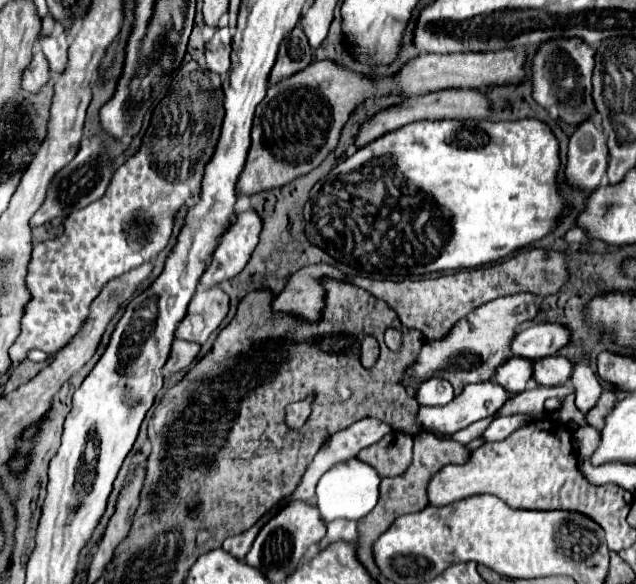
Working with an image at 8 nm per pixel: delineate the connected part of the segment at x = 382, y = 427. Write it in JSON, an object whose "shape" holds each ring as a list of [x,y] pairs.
{"shape":[[[365,418],[359,420],[355,424],[351,424],[349,428],[345,428],[343,432],[337,432],[331,436],[331,442],[327,448],[321,448],[317,452],[317,456],[313,458],[313,462],[309,464],[305,476],[301,478],[301,484],[295,488],[295,492],[291,494],[291,500],[287,500],[283,506],[291,504],[293,500],[305,500],[305,502],[313,502],[315,498],[315,486],[317,480],[337,462],[345,462],[349,458],[355,458],[359,450],[379,442],[386,434],[392,432],[392,428],[377,420],[377,418]]]}

